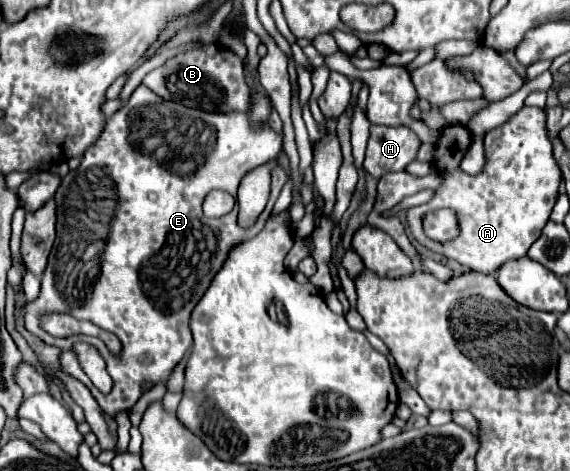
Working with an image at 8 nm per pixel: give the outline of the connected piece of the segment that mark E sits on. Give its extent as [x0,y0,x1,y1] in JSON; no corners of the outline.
[25,84,289,416]

